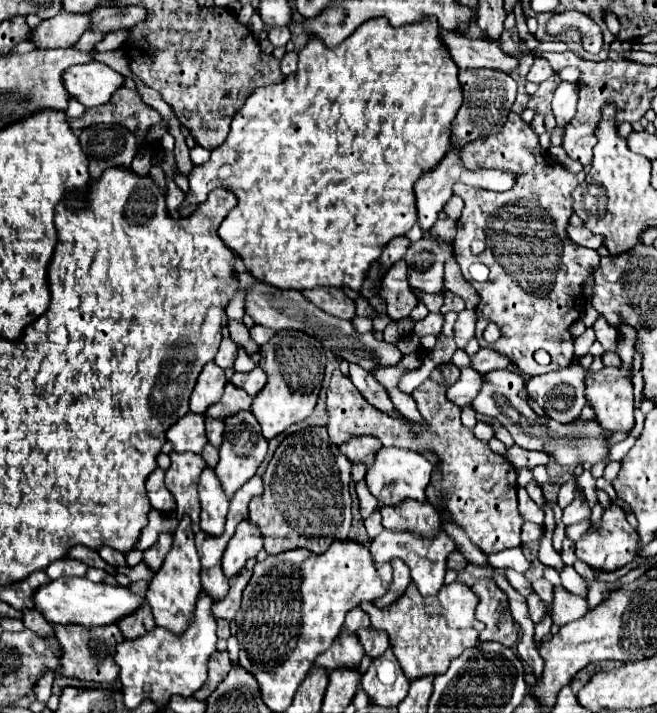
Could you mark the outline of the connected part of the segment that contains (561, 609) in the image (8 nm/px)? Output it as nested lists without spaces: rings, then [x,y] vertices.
[[[558,586],[556,589],[554,599],[552,599],[552,617],[554,617],[556,625],[562,627],[562,625],[586,615],[588,611],[587,599],[576,597],[562,586]]]

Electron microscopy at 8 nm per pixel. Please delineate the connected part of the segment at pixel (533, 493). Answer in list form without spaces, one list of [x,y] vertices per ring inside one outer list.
[[[532,480],[527,486],[526,490],[530,496],[530,498],[541,508],[543,509],[546,500],[543,495],[543,491],[540,487],[538,487],[535,480]]]

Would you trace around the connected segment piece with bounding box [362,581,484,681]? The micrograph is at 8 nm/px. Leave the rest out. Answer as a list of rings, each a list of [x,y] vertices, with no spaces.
[[[454,581],[452,585],[444,585],[436,597],[422,597],[416,587],[410,585],[406,593],[390,607],[374,611],[372,603],[364,603],[362,609],[370,615],[374,629],[388,633],[390,647],[404,675],[414,681],[424,675],[442,675],[448,671],[448,663],[456,659],[460,651],[476,647],[478,635],[484,629],[484,625],[474,617],[476,605],[478,597],[472,593],[472,589]]]

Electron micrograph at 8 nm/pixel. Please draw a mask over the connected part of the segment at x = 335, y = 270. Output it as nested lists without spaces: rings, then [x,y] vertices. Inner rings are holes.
[[[424,17],[420,23],[412,23],[412,25],[408,23],[408,25],[404,25],[404,27],[392,27],[386,19],[370,19],[370,21],[366,21],[364,25],[360,25],[344,43],[340,43],[340,45],[336,45],[336,47],[332,47],[332,49],[324,47],[324,43],[322,43],[320,39],[312,39],[312,41],[300,51],[300,55],[298,55],[298,71],[296,71],[294,75],[286,77],[280,85],[268,85],[268,87],[256,89],[256,91],[246,99],[244,107],[234,115],[232,125],[230,125],[228,139],[226,139],[220,147],[212,149],[210,159],[208,159],[206,163],[196,165],[196,167],[190,171],[190,175],[188,175],[188,179],[190,179],[190,191],[188,191],[188,195],[186,195],[186,205],[190,205],[190,203],[202,203],[202,201],[208,197],[208,191],[214,191],[216,187],[226,187],[228,191],[232,191],[232,193],[236,195],[238,205],[236,205],[236,207],[230,211],[230,215],[222,221],[217,233],[220,239],[224,241],[224,245],[226,245],[228,249],[232,249],[232,251],[244,261],[246,269],[248,269],[258,281],[264,281],[264,283],[268,283],[268,285],[272,285],[272,287],[276,287],[276,289],[296,289],[296,291],[314,289],[314,287],[340,287],[340,289],[342,289],[342,287],[350,287],[350,289],[354,289],[354,291],[359,293],[359,297],[355,300],[355,304],[360,307],[356,308],[356,315],[373,319],[377,316],[377,313],[369,304],[368,299],[361,293],[362,281],[364,281],[366,275],[368,275],[368,267],[372,267],[372,263],[376,263],[376,259],[380,257],[380,253],[382,253],[382,249],[388,245],[388,241],[394,239],[394,237],[404,235],[404,233],[410,231],[412,225],[416,223],[416,197],[414,197],[414,189],[412,189],[412,187],[414,187],[416,179],[420,179],[420,175],[432,171],[432,167],[436,167],[436,163],[440,163],[440,159],[444,159],[444,155],[448,153],[448,147],[450,147],[450,127],[452,127],[452,119],[456,117],[456,111],[460,109],[460,105],[462,105],[462,89],[460,89],[460,83],[458,83],[458,67],[456,67],[456,63],[452,63],[452,59],[448,59],[448,53],[446,53],[442,41],[438,39],[438,21],[436,21],[434,17]],[[224,165],[230,167],[230,177],[218,179],[218,171],[220,171]]]

